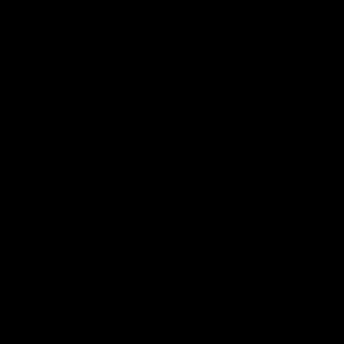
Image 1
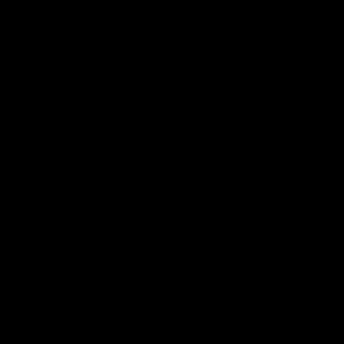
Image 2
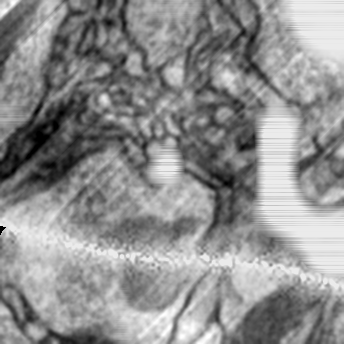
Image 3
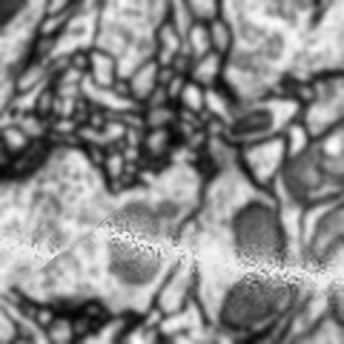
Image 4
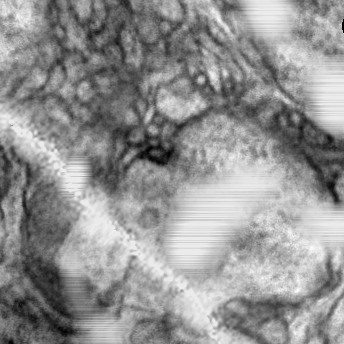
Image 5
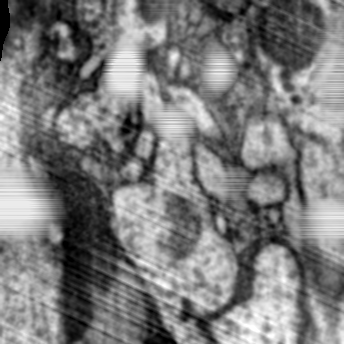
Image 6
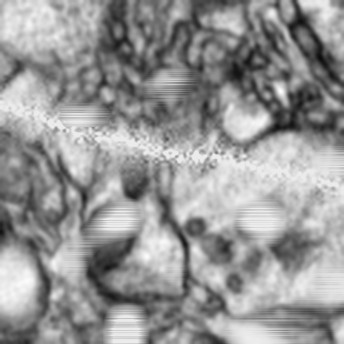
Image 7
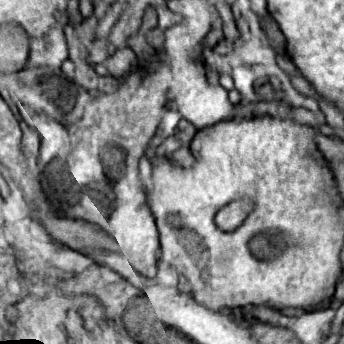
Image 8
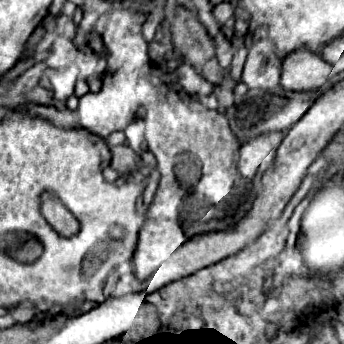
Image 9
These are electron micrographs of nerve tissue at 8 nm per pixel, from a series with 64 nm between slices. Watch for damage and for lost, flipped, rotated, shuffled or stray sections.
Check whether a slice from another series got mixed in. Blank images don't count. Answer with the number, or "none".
6

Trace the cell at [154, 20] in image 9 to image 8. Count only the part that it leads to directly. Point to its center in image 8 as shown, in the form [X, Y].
[166, 18]

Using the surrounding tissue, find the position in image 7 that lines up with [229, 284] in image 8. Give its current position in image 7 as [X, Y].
[258, 288]

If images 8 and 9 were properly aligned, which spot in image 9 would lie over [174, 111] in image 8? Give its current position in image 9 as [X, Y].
[130, 123]

